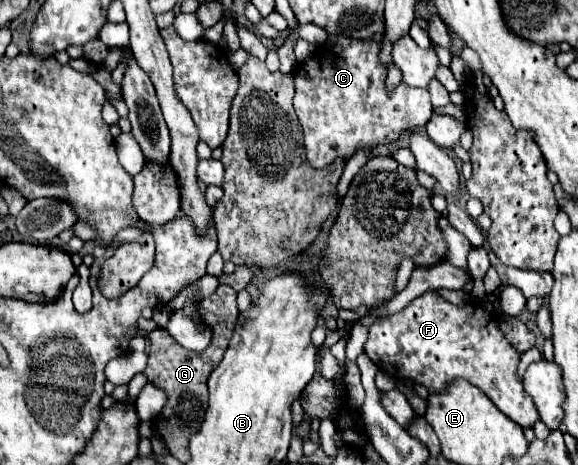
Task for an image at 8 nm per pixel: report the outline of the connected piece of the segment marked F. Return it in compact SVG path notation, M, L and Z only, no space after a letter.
M429 290L399 314L375 320L369 326L365 354L393 378L423 384L431 394L441 392L453 378L465 378L481 388L521 428L533 428L539 420L533 398L523 390L521 378L517 376L519 354L503 340L495 316L479 312L479 304L475 302L459 308L443 300L439 292Z

